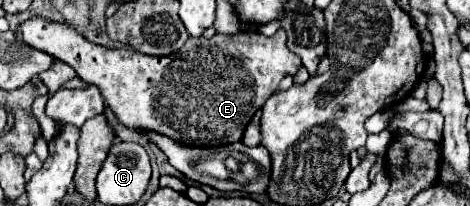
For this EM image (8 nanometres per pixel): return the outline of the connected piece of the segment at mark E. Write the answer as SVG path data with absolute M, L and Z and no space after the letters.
M32 16L30 20L22 22L18 26L18 36L28 46L52 54L62 62L68 62L84 82L96 84L106 104L112 108L112 112L116 112L118 120L124 126L136 132L138 130L158 132L184 146L200 146L200 148L206 146L218 148L218 146L240 142L248 122L264 106L264 102L272 96L272 92L276 92L280 80L286 74L296 74L302 64L300 58L288 50L284 30L278 30L272 38L260 32L238 32L232 36L216 34L212 40L204 36L188 38L184 48L176 52L176 56L144 56L140 52L110 50L100 44L92 44L74 28L42 16Z

